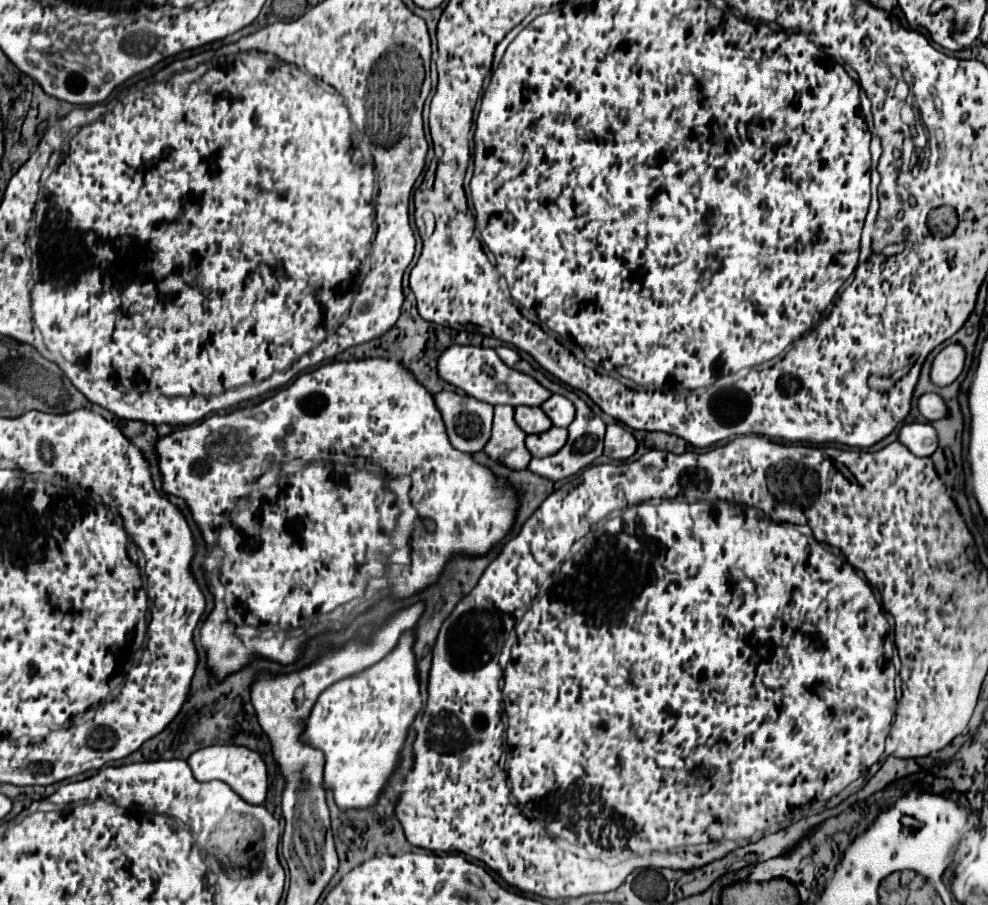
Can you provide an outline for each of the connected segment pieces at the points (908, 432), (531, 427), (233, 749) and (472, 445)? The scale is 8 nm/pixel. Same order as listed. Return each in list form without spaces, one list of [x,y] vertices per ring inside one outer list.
[[[903,424],[899,430],[899,442],[907,446],[915,456],[931,456],[937,448],[937,436],[931,424]]]
[[[537,406],[515,408],[515,422],[525,434],[539,434],[539,432],[551,428],[551,420]]]
[[[213,744],[213,746],[207,746],[207,748],[193,752],[187,762],[193,770],[193,776],[199,782],[223,780],[249,804],[263,804],[265,798],[267,798],[267,766],[257,752],[253,752],[245,746]]]
[[[437,392],[433,398],[453,448],[467,454],[483,450],[491,436],[493,406],[457,392]]]

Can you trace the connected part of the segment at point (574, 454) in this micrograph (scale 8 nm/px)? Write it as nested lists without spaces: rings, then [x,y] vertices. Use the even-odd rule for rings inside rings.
[[[499,346],[499,348],[497,348],[497,354],[499,354],[499,358],[501,358],[509,368],[515,368],[515,370],[519,370],[519,372],[525,372],[525,374],[533,376],[537,382],[541,382],[541,384],[543,384],[547,390],[551,390],[553,394],[561,394],[561,396],[569,398],[569,400],[573,402],[575,410],[577,410],[573,424],[567,428],[567,430],[569,430],[567,444],[565,444],[557,454],[553,454],[553,456],[547,456],[547,458],[533,458],[533,460],[529,462],[527,470],[531,470],[533,474],[537,474],[537,476],[541,476],[541,478],[547,478],[547,480],[557,482],[557,480],[563,480],[563,478],[569,478],[569,476],[577,474],[579,470],[587,468],[593,460],[597,460],[597,458],[603,454],[603,436],[605,436],[605,424],[603,424],[603,420],[601,420],[599,416],[595,416],[595,414],[591,412],[591,408],[589,408],[575,392],[571,392],[571,390],[559,386],[557,382],[553,382],[551,378],[547,378],[543,372],[535,370],[533,366],[529,366],[529,362],[519,360],[519,356],[517,356],[517,352],[515,352],[513,348],[509,348],[509,346]]]

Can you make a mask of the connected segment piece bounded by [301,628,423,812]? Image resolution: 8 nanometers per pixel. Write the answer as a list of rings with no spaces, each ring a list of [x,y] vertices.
[[[409,628],[399,638],[397,646],[377,664],[347,676],[327,690],[321,692],[311,714],[305,720],[305,728],[301,734],[301,742],[319,748],[325,754],[325,774],[323,786],[325,790],[333,792],[335,804],[339,810],[363,810],[371,808],[381,800],[383,788],[387,786],[391,774],[401,764],[401,752],[407,740],[407,732],[413,726],[423,702],[421,702],[421,688],[419,688],[419,670],[417,658],[413,652],[415,628]]]

